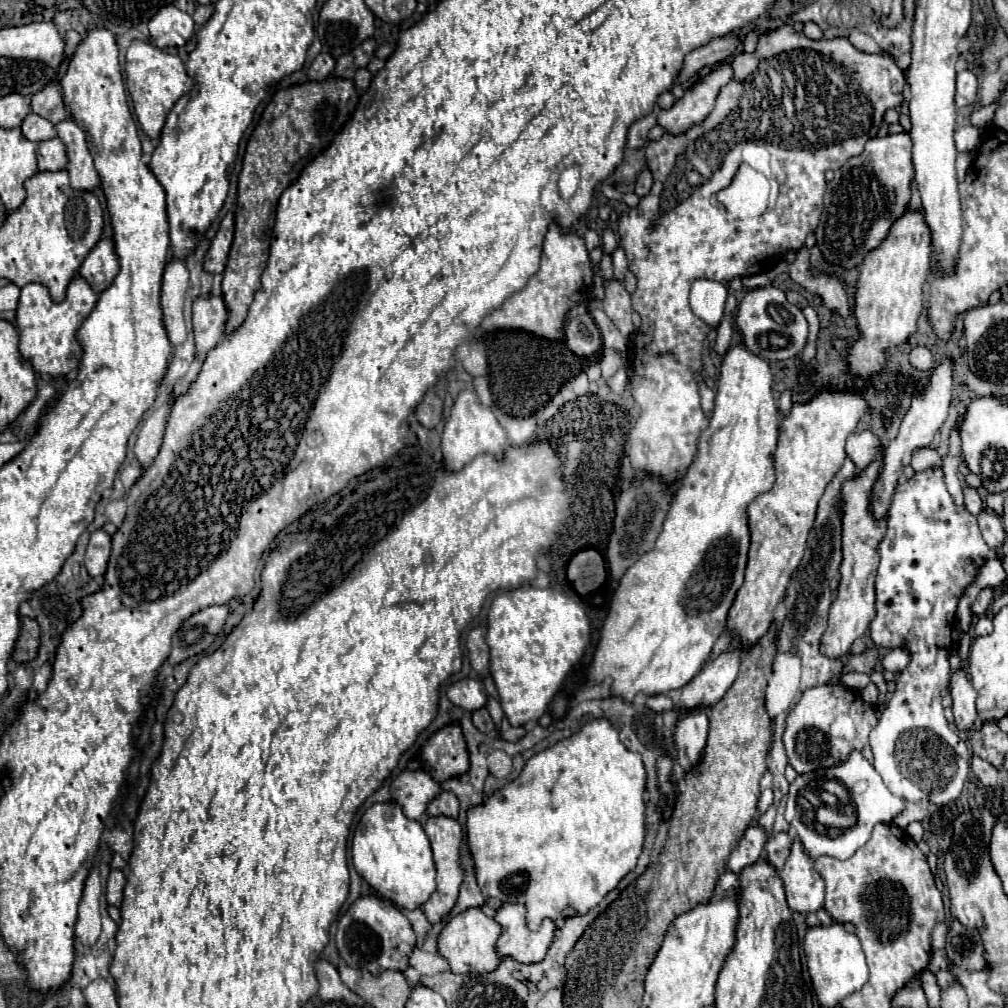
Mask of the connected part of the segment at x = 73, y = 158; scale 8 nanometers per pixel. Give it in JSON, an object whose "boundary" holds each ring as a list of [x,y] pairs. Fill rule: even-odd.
{"boundary":[[[65,119],[57,123],[57,137],[63,139],[69,155],[69,177],[75,189],[93,189],[99,185],[99,173],[93,165],[93,155],[87,145],[85,131],[73,121]]]}

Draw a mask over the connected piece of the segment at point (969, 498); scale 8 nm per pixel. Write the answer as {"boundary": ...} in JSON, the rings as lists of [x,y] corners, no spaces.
{"boundary":[[[965,487],[965,507],[971,515],[979,515],[979,511],[983,509],[983,501],[977,493],[977,489],[973,487]]]}

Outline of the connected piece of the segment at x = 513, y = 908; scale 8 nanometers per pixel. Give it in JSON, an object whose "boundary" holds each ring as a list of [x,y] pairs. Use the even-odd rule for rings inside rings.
{"boundary":[[[505,903],[493,917],[499,925],[501,925],[501,935],[497,939],[497,953],[501,957],[511,957],[519,963],[539,963],[543,961],[543,957],[547,955],[547,949],[553,941],[553,933],[555,933],[555,923],[551,919],[545,919],[541,923],[541,927],[537,931],[529,931],[525,925],[525,905],[521,903]]]}

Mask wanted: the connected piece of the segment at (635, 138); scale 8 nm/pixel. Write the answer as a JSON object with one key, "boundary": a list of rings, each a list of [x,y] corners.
{"boundary":[[[651,113],[651,115],[647,115],[647,117],[639,119],[639,121],[635,121],[635,123],[631,125],[631,129],[629,129],[627,145],[629,145],[629,147],[643,147],[645,141],[647,141],[649,129],[651,129],[655,123],[657,123],[655,113]]]}

